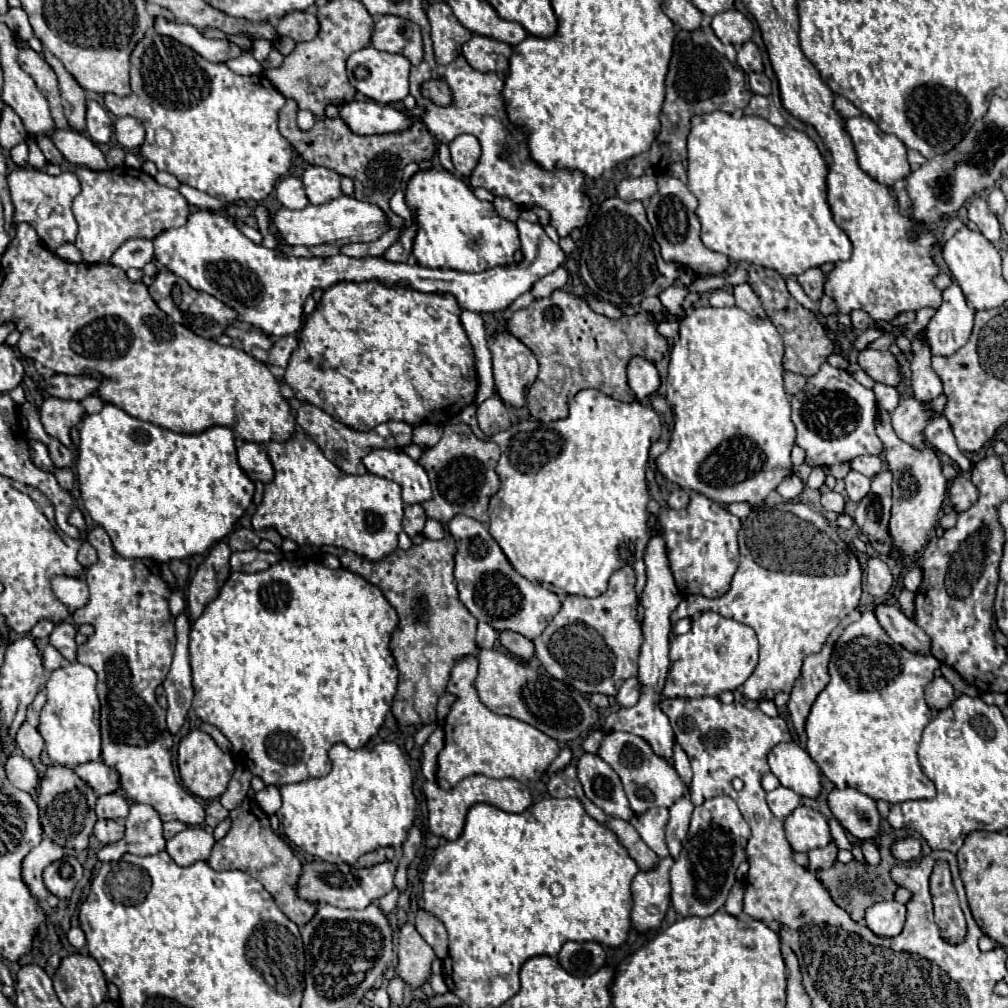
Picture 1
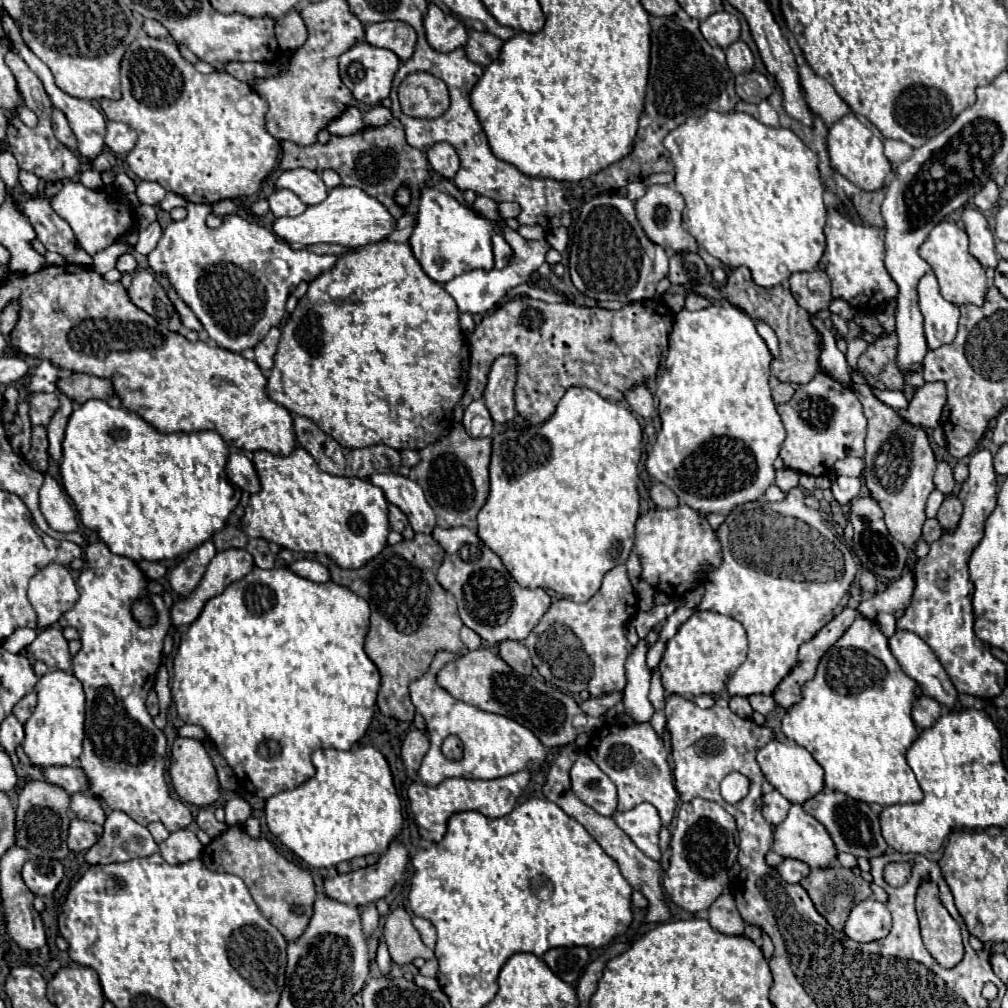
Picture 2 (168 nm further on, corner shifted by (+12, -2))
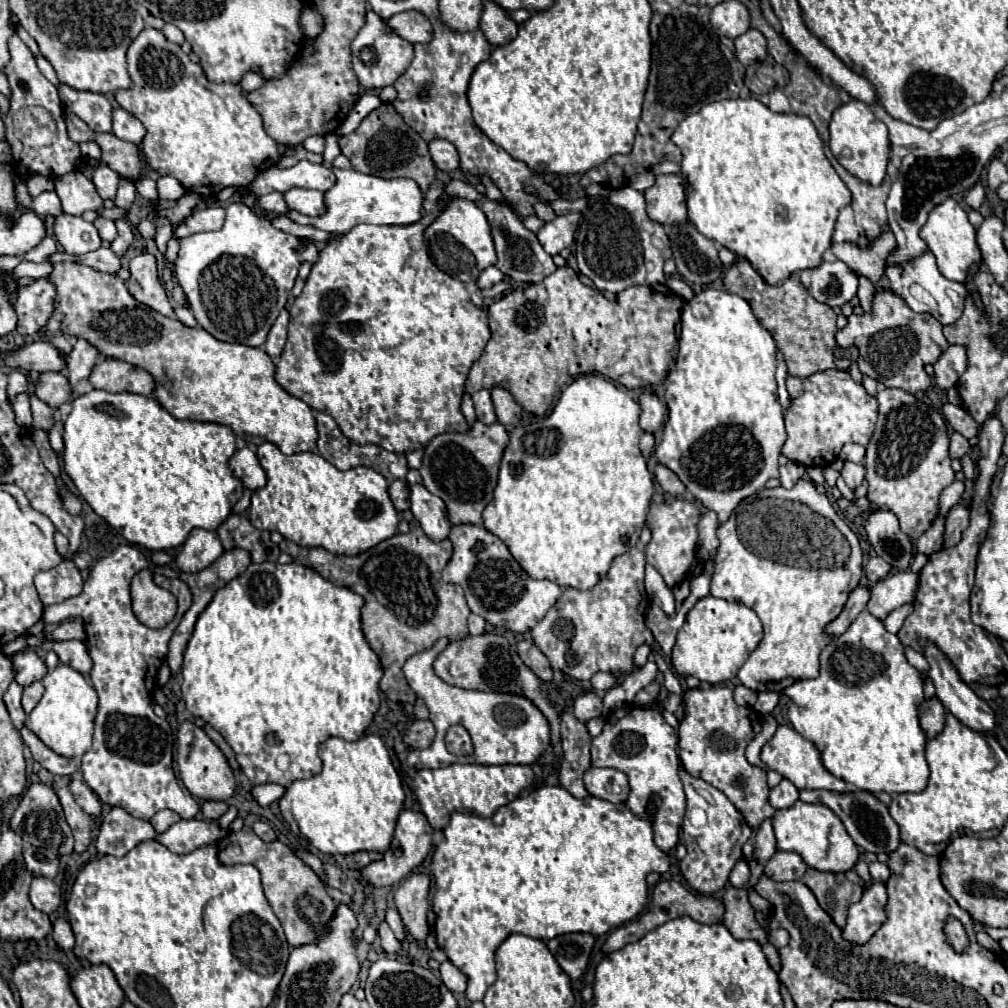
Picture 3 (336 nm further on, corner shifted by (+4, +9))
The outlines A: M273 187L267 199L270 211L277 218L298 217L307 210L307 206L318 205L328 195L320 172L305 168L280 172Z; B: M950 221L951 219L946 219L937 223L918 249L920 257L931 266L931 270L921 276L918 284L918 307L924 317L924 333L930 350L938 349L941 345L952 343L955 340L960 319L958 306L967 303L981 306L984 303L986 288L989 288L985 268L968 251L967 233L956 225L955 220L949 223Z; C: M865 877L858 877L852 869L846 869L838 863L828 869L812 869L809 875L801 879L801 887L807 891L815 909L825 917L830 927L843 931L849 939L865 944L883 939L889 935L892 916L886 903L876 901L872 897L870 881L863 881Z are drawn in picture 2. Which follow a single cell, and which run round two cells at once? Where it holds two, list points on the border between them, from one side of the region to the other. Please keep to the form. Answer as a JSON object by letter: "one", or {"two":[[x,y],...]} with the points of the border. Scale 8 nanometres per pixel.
{"A":{"two":[[274,190],[288,188],[307,205]]},"B":{"two":[[932,269],[932,273],[938,282],[938,291],[945,298],[958,305]]},"C":{"two":[[871,896],[861,900],[848,913],[842,930]]}}

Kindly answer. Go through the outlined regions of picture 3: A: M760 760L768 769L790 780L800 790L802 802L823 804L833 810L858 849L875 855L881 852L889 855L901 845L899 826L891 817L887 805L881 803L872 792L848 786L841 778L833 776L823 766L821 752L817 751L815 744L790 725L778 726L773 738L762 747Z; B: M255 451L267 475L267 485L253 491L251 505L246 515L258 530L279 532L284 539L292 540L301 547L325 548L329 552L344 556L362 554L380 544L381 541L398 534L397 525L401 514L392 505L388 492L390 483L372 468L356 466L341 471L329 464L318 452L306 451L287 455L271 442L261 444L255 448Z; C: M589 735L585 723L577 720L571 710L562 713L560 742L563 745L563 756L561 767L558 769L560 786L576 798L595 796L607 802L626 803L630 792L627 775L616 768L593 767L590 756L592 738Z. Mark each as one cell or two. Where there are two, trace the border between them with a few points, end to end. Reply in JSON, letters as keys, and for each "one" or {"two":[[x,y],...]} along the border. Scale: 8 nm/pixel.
{"A":{"two":[[849,786],[842,792],[822,788],[802,789],[800,791]]},"B":"one","C":{"two":[[592,765],[583,775],[583,785],[590,795]]}}

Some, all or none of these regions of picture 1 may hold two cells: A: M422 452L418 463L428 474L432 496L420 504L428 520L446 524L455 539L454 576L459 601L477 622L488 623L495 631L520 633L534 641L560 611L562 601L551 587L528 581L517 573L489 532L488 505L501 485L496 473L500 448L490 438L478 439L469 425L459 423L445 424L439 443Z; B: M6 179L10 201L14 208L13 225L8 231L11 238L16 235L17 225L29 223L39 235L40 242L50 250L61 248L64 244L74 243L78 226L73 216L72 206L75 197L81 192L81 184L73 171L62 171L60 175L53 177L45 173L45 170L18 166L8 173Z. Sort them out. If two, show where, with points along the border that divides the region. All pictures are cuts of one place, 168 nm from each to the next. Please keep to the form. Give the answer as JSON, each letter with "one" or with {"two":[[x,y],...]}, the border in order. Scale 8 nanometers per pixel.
{"A":{"two":[[446,524],[456,514],[461,513],[472,516],[487,525]]},"B":"one"}

